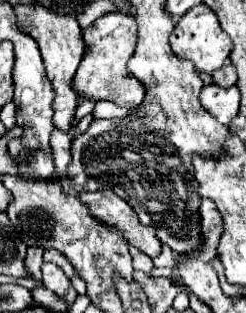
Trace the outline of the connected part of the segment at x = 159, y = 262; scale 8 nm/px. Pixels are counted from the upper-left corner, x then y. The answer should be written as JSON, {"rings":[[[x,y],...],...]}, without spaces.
{"rings":[[[163,245],[163,251],[161,251],[161,255],[159,257],[155,257],[153,259],[153,263],[155,263],[155,267],[173,267],[173,261],[175,261],[175,257],[173,257],[175,253],[173,253],[173,249],[169,249],[167,245]]]}

